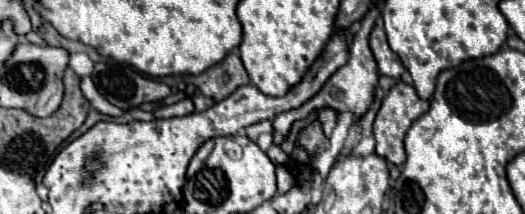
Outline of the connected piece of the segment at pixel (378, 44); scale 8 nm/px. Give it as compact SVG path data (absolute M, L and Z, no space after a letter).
M376 25L372 29L372 35L370 35L370 49L374 53L374 59L378 63L378 71L382 75L388 75L388 77L402 77L402 73L406 71L400 57L390 49L388 41L386 41L386 33L384 33L384 27L382 25Z

